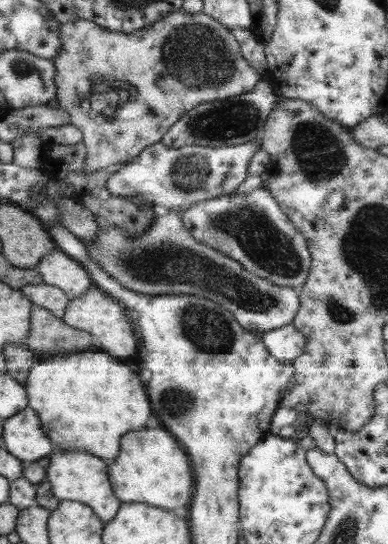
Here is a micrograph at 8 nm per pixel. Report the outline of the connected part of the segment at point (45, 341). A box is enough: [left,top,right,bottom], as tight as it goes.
[24,305,92,354]

